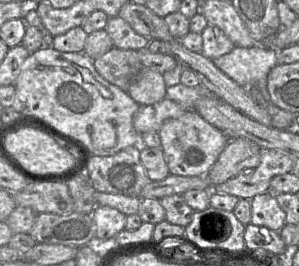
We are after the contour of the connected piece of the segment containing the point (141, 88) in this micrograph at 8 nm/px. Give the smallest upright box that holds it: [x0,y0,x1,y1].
[128,67,166,105]

